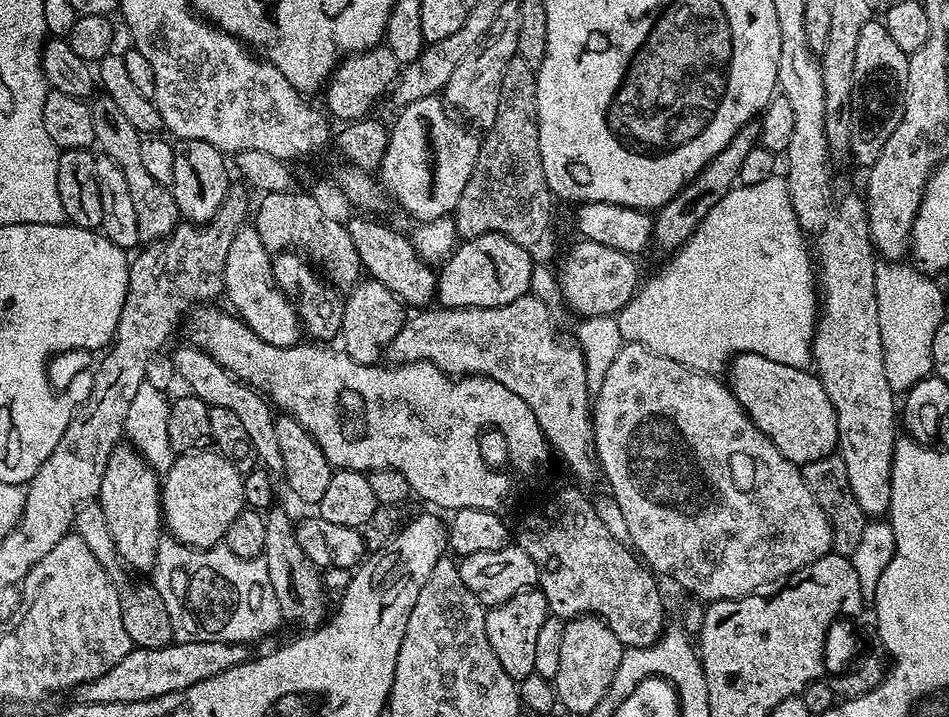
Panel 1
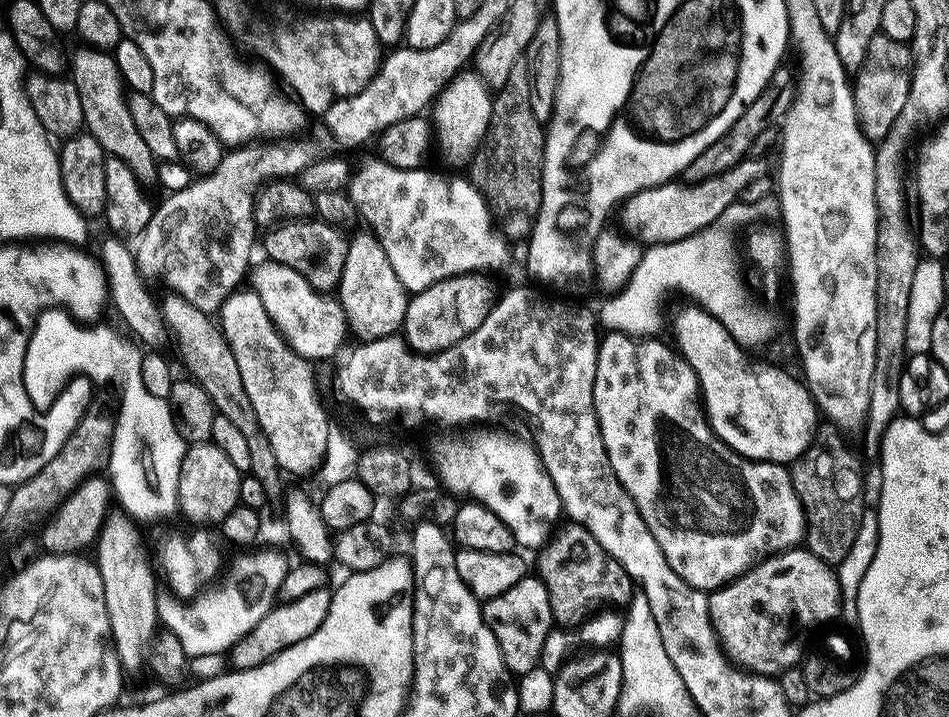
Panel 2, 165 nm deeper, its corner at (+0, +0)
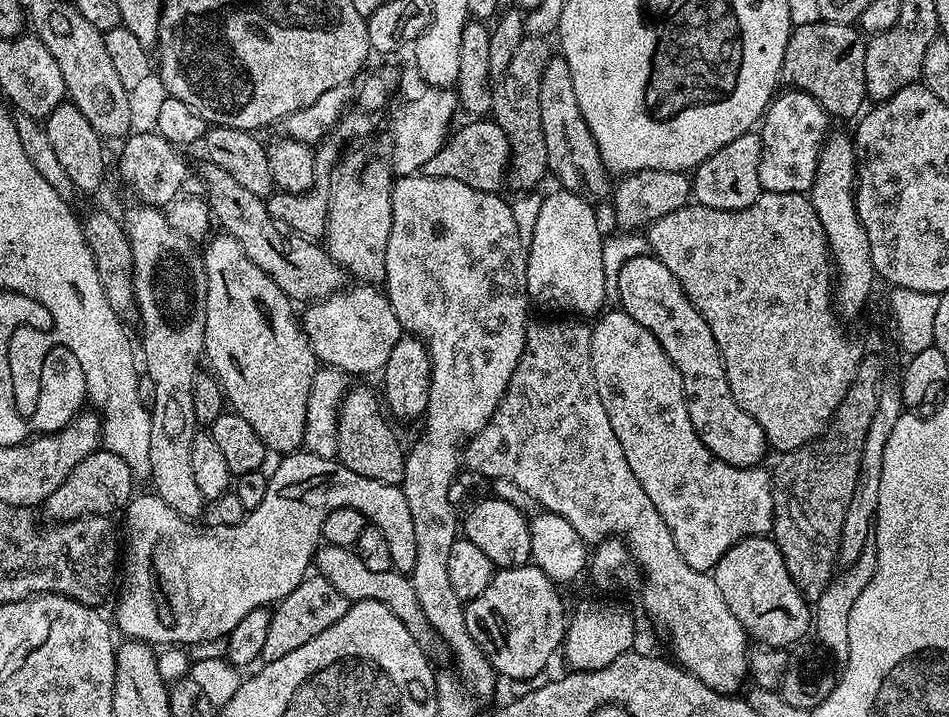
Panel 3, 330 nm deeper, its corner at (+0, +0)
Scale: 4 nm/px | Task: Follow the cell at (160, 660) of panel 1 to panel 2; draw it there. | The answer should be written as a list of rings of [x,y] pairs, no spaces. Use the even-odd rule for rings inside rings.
[[[321,586],[310,590],[310,594],[306,594],[302,598],[281,603],[271,612],[265,613],[265,616],[249,632],[244,633],[241,639],[231,645],[231,665],[238,670],[257,668],[270,658],[274,658],[282,650],[310,638],[310,634],[314,634],[322,626],[322,622],[326,622],[326,616],[332,606],[332,594],[333,589],[331,587]]]

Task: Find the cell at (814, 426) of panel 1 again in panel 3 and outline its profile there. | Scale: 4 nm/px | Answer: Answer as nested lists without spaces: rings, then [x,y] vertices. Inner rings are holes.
[[[652,254],[630,258],[618,276],[616,294],[623,312],[630,314],[638,326],[646,326],[646,330],[658,338],[662,350],[666,350],[670,362],[680,371],[684,392],[688,396],[690,422],[704,445],[728,464],[739,468],[759,465],[763,461],[760,459],[764,456],[764,444],[766,448],[764,427],[733,402],[728,391],[724,357],[712,333],[713,325],[708,324],[692,305],[665,261]]]

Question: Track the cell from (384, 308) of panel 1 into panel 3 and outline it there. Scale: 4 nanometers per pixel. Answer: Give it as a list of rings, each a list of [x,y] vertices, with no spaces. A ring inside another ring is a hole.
[[[368,160],[348,176],[348,181],[331,197],[326,244],[336,263],[352,272],[360,282],[385,279],[388,239],[392,230],[394,172],[380,160]]]

